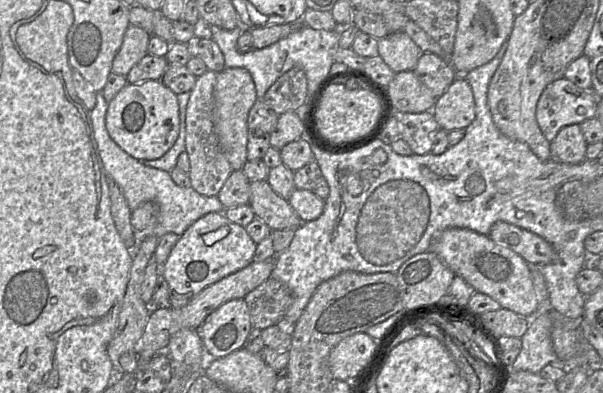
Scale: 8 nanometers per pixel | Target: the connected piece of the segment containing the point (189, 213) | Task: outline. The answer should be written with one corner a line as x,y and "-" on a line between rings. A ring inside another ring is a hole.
101,92
96,93
96,105
90,110
90,120
93,136
97,145
97,152
102,165
108,175
120,187
129,208
133,211
146,201
153,201
159,205
159,213
156,221
142,230
134,231
133,249
138,247
147,237
162,237
166,233
175,233
181,236
185,230
195,221
211,212
224,212
224,206
218,196
204,196
192,187
183,188
177,186
170,173
158,168
144,165
125,151
123,151
110,137
106,129
106,113
108,102

